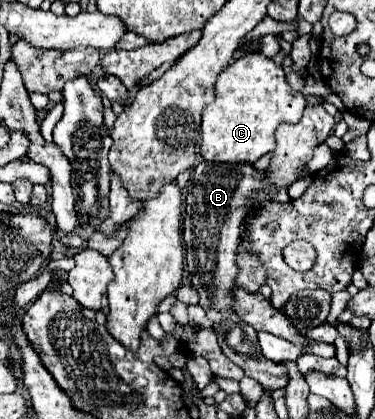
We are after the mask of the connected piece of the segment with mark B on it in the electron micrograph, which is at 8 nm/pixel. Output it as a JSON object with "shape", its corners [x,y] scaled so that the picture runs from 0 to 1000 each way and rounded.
{"shape":[[[533,384],[512,403],[507,432],[491,446],[491,470],[501,461],[501,475],[491,475],[496,513],[485,561],[496,570],[496,628],[512,680],[533,704],[533,728],[544,733],[555,761],[571,771],[592,838],[603,842],[603,852],[613,852],[613,862],[651,881],[656,900],[683,905],[709,933],[736,933],[768,919],[773,900],[763,890],[763,876],[699,852],[699,838],[688,833],[688,795],[619,742],[619,685],[635,656],[629,594],[640,580],[645,527],[661,489],[677,480],[693,484],[699,465],[720,465],[741,484],[779,480],[757,451],[699,456],[704,427],[704,408],[683,408],[672,394]]]}

